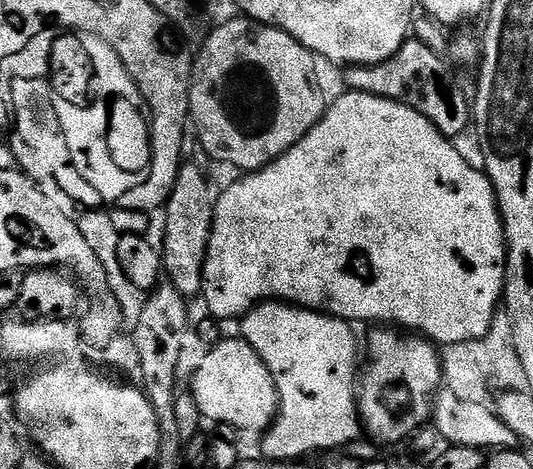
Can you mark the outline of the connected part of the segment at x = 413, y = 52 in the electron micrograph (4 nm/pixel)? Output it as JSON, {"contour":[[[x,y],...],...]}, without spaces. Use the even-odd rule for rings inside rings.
{"contour":[[[409,39],[404,42],[402,48],[397,51],[390,59],[386,59],[377,65],[354,65],[343,70],[344,81],[349,90],[353,93],[369,93],[375,97],[382,99],[390,99],[402,103],[406,107],[410,107],[414,111],[418,111],[418,115],[422,115],[426,119],[430,119],[430,123],[434,123],[434,127],[442,136],[449,139],[457,139],[464,132],[470,129],[470,101],[460,94],[458,86],[452,82],[452,77],[448,74],[448,69],[444,66],[445,58],[441,54],[430,51],[430,47],[426,47],[426,43],[415,39]]]}

